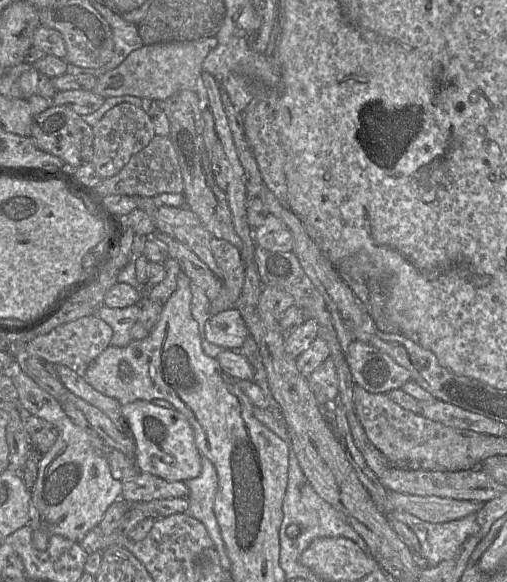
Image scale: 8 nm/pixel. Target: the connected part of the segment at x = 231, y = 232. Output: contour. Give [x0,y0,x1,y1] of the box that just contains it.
[158,90,242,251]

